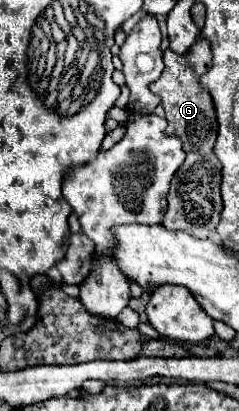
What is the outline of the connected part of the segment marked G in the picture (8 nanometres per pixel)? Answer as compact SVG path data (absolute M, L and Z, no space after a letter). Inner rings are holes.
M197 38L193 48L185 54L177 54L173 50L165 50L165 70L157 82L151 84L151 92L161 96L161 104L165 108L167 118L167 134L177 136L183 142L185 152L213 152L217 140L217 116L211 94L201 86L199 78L211 68L211 44L203 38Z

